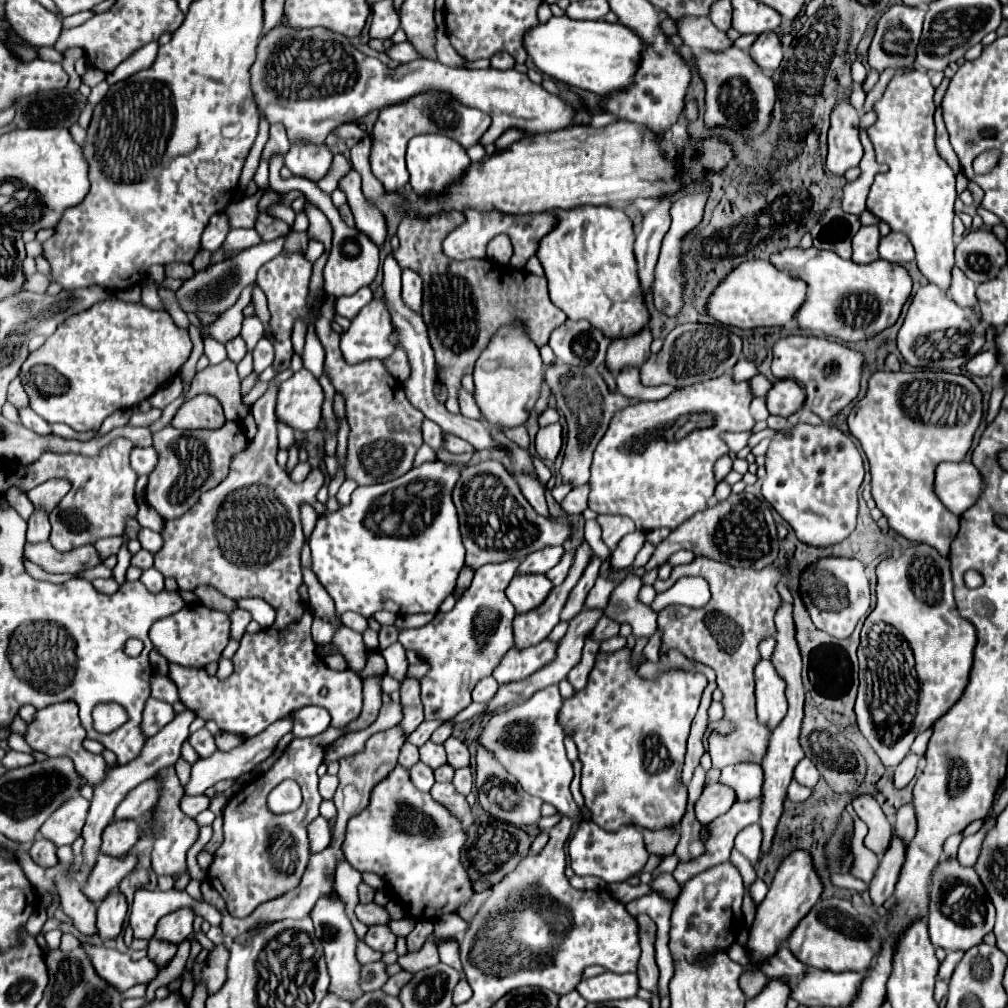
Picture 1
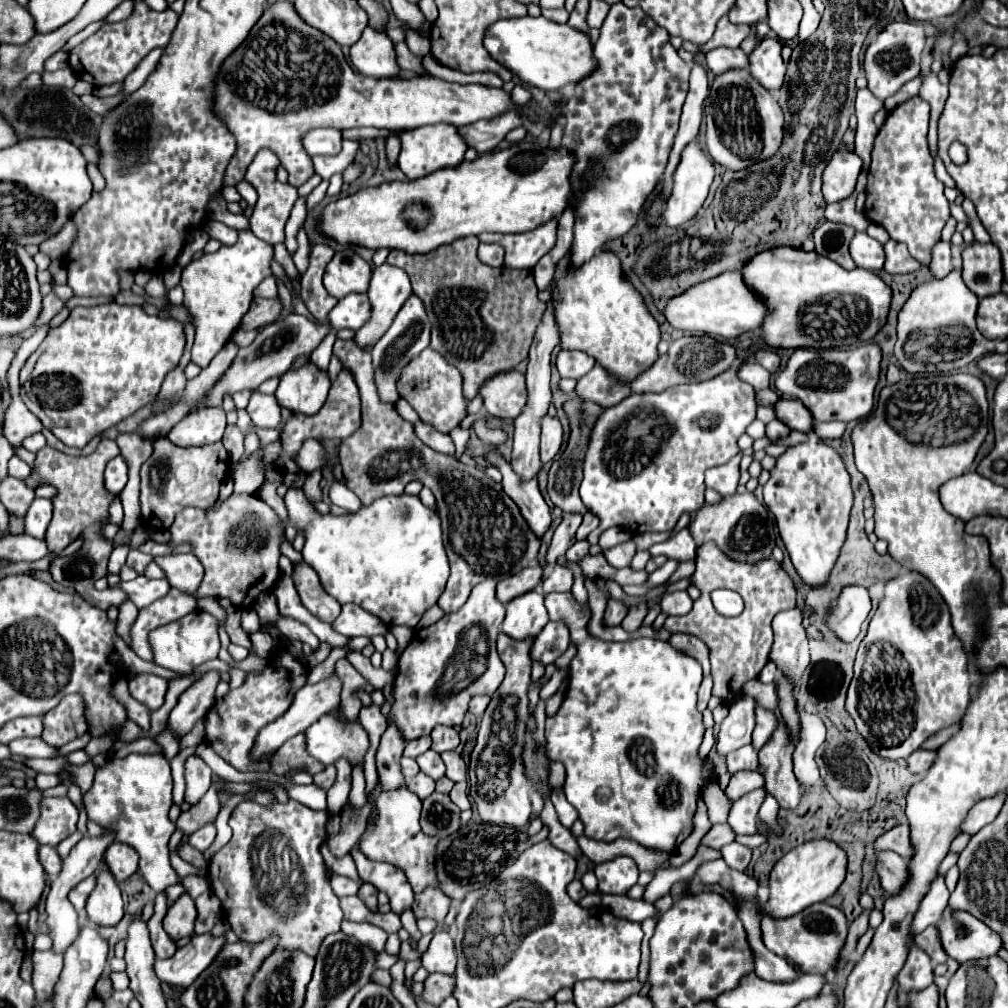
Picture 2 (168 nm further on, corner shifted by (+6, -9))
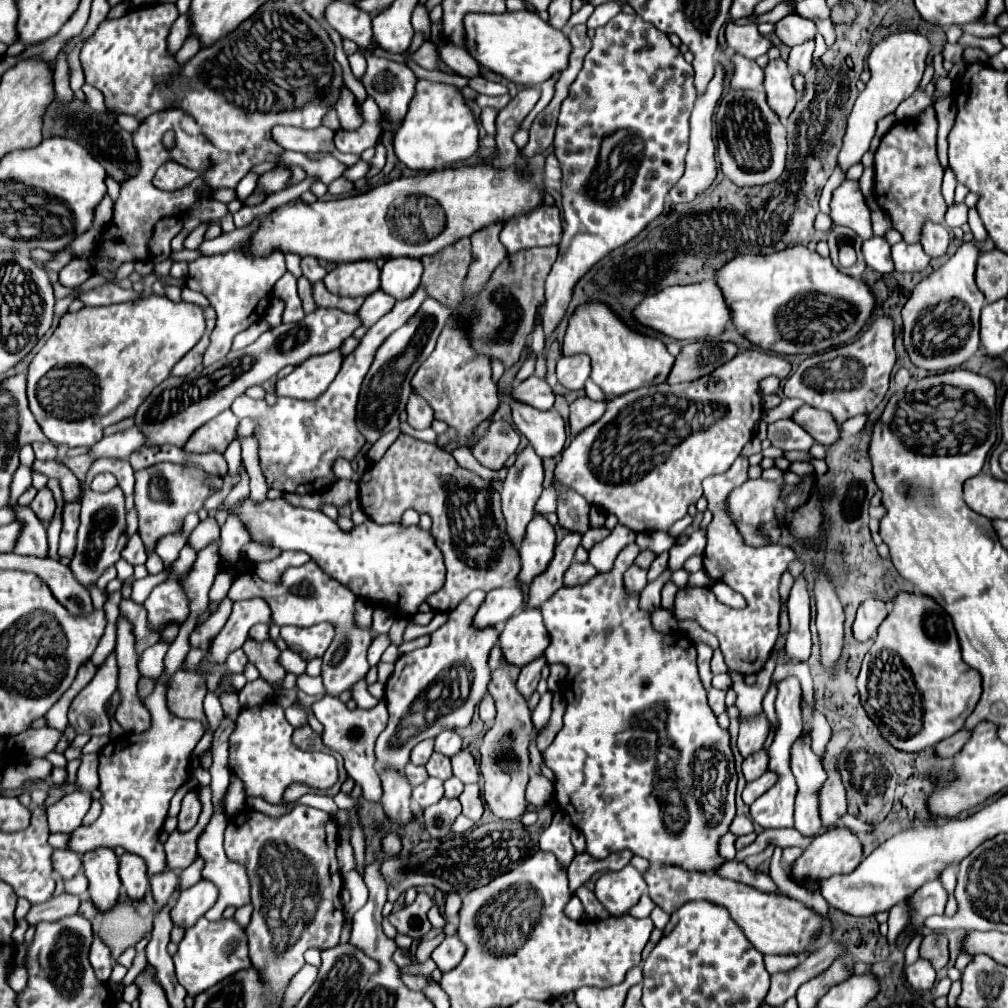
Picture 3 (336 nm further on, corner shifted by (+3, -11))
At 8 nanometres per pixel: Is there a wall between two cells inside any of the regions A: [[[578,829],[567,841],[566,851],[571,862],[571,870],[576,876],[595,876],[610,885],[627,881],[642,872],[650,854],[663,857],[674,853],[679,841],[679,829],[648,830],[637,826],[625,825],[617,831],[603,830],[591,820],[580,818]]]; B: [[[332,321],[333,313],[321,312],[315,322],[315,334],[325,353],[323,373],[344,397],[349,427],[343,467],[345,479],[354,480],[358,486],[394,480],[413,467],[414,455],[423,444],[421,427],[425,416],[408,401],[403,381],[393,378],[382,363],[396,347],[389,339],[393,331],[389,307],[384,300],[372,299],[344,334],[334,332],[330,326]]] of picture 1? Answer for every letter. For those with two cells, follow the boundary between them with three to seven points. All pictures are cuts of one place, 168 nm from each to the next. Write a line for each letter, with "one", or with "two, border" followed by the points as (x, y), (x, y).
A: two, border (641, 829), (642, 840), (646, 850), (650, 853)
B: two, border (341, 334), (338, 347), (342, 357), (349, 364), (355, 364), (371, 358), (381, 359)

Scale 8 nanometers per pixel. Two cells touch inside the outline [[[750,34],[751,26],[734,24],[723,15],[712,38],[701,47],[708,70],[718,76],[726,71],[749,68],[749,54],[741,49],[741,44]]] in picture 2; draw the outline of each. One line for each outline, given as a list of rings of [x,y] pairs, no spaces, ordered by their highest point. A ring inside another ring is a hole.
[[[727,15],[717,23],[716,30],[703,47],[701,51],[707,55],[711,49],[717,47],[741,48],[742,42],[751,34],[751,26],[746,24],[734,24],[729,21]]]
[[[717,47],[708,51],[705,58],[705,66],[716,76],[726,71],[749,68],[749,54],[741,48]]]

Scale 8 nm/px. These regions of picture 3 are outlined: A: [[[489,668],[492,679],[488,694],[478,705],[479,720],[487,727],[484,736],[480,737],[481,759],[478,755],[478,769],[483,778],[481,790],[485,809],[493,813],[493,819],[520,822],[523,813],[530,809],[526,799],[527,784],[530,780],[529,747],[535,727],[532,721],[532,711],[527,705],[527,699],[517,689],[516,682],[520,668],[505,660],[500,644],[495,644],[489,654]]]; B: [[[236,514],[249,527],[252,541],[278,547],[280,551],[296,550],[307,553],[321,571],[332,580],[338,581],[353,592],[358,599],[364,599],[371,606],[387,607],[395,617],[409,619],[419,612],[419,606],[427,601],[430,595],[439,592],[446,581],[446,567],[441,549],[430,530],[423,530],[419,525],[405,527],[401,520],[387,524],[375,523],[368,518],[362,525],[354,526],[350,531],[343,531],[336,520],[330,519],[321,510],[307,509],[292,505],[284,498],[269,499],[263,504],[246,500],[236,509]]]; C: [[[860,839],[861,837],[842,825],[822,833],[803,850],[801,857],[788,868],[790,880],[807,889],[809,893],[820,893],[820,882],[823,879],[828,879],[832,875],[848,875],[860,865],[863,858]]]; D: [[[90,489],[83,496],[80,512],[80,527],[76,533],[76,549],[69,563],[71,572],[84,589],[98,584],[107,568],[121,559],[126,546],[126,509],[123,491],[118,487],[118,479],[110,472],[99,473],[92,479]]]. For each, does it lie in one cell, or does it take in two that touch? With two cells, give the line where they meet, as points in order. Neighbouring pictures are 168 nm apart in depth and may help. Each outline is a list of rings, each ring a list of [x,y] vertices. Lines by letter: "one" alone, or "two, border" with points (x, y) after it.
A: two, border (487, 694), (492, 698), (495, 708), (493, 720), (487, 727)
B: one
C: one
D: two, border (117, 487), (115, 486), (109, 491), (104, 492), (90, 489)

